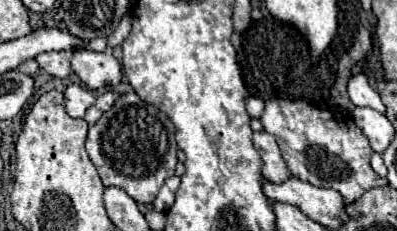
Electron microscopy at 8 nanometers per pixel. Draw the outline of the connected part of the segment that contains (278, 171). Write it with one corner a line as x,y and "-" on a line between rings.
255,132
253,142
255,142
255,148
261,152
261,158
263,158
263,176
265,176
265,180
269,180
273,184
283,184
285,180
289,180
293,176
289,172
285,160
283,160
283,156
281,156
279,144
275,142
275,138
271,134

